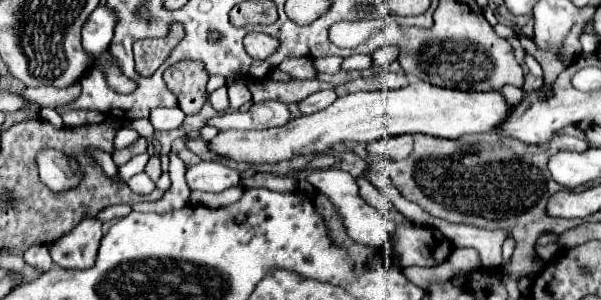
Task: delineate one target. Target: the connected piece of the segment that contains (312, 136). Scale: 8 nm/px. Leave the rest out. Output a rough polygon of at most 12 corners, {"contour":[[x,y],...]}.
{"contour":[[413,81],[349,93],[263,131],[219,131],[217,157],[273,165],[345,141],[487,133],[499,91]]}

